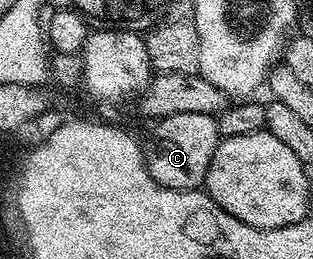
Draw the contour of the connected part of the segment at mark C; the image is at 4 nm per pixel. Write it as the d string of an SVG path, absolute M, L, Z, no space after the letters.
M175 113L152 124L153 136L143 147L145 168L159 185L176 191L195 191L205 186L207 169L219 142L217 120L203 113Z

